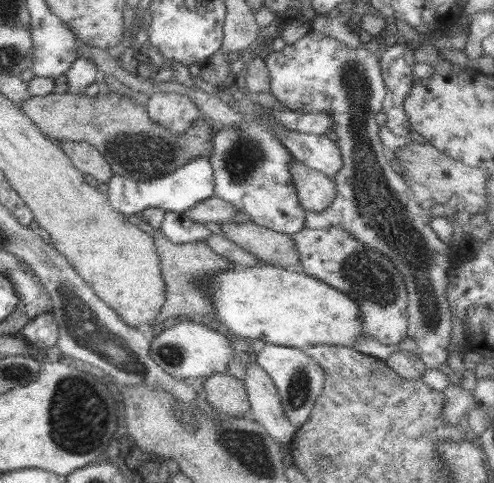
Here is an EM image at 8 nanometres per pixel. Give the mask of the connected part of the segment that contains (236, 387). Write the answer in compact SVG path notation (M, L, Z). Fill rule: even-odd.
M212 373L204 381L206 399L217 414L227 417L249 416L248 392L242 381L226 373Z

